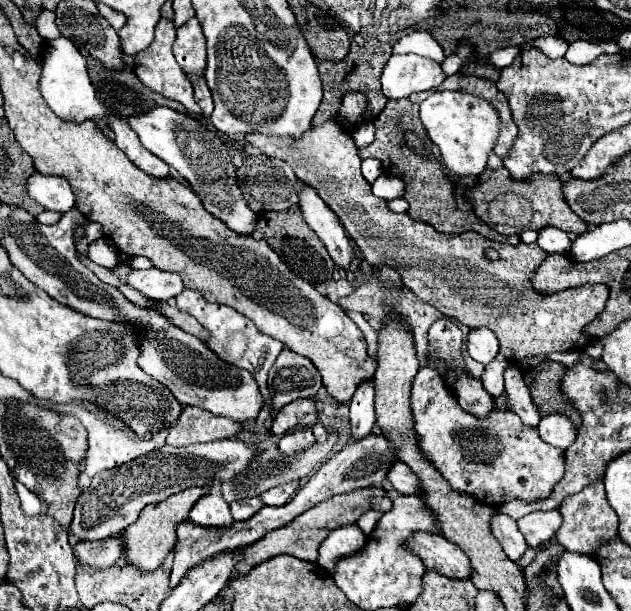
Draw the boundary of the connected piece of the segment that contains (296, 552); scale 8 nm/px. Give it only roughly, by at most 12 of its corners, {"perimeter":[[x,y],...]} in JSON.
{"perimeter":[[381,488],[327,498],[243,548],[231,580],[291,554],[317,562],[329,530],[371,510]]}

